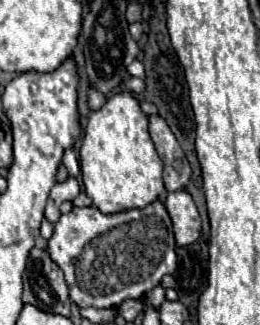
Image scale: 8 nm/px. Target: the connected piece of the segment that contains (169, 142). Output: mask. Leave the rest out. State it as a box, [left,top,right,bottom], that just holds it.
[148,116,190,192]

